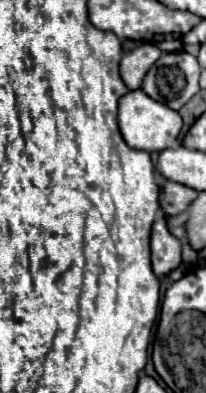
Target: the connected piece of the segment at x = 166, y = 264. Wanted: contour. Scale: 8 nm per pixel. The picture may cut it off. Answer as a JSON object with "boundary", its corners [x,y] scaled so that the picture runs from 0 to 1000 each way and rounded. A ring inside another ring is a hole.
{"boundary":[[[772,550],[733,580],[733,667],[762,702],[820,697],[879,672],[879,616],[811,585],[801,550]]]}

